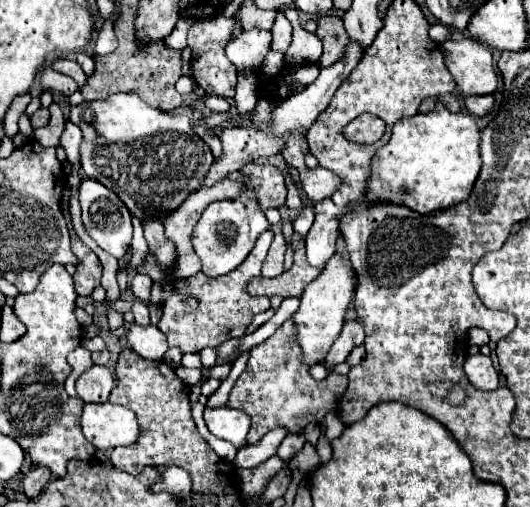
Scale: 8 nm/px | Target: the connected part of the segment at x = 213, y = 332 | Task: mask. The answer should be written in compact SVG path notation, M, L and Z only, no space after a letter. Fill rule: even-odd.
M273 231L261 233L253 251L243 261L243 265L239 265L239 269L235 269L223 277L211 279L205 273L197 273L189 281L181 281L177 285L179 295L175 295L163 303L163 317L157 325L165 333L169 347L179 347L183 353L199 353L205 347L217 347L225 339L241 337L247 331L253 317L271 307L269 297L253 297L247 291L249 281L255 277L261 277L261 265L265 261L271 241L273 241ZM187 293L195 295L201 301L197 309L189 309L183 305L183 297Z

